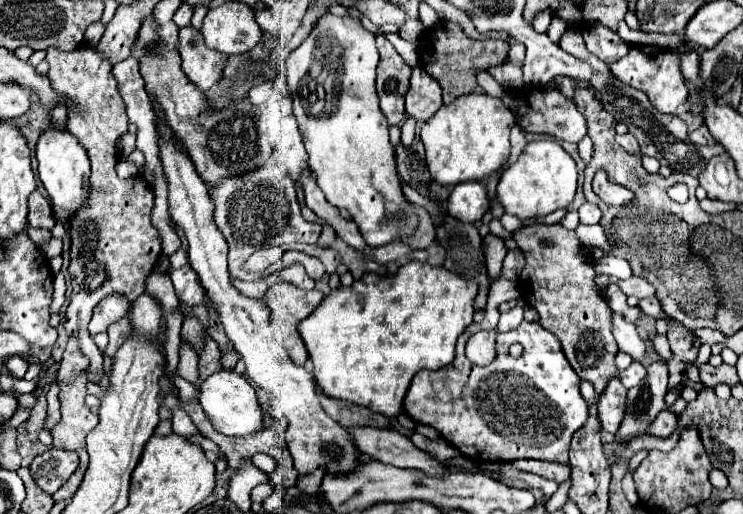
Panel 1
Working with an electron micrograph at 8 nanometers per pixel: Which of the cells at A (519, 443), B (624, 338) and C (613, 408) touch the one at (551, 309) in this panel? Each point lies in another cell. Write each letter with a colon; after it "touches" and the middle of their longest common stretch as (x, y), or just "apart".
A: touches (562, 349)
B: touches (612, 332)
C: touches (605, 389)

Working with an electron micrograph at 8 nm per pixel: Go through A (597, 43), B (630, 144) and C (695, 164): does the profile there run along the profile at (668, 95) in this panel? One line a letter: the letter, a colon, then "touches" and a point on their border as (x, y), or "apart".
A: touches (622, 57)
B: apart
C: touches (638, 89)

